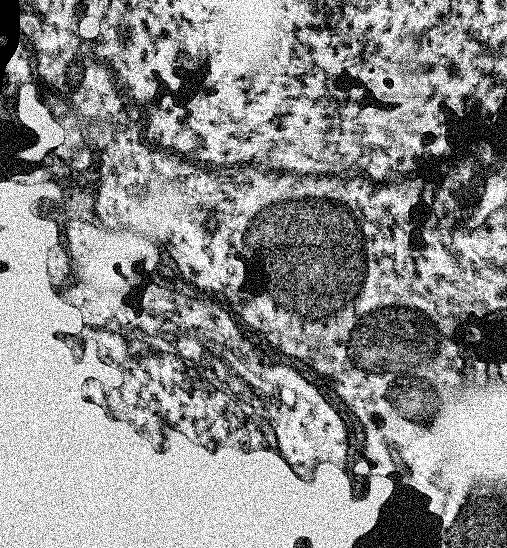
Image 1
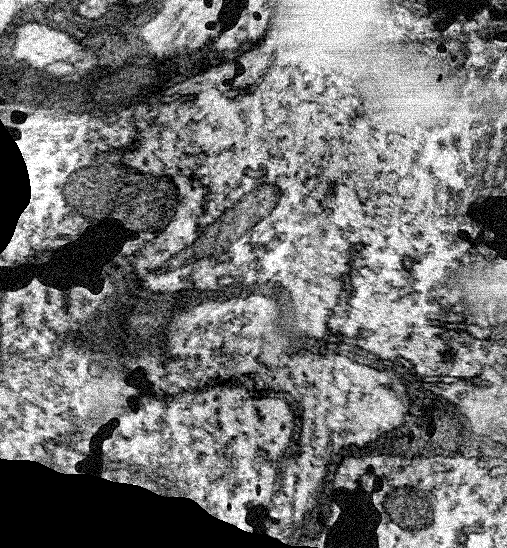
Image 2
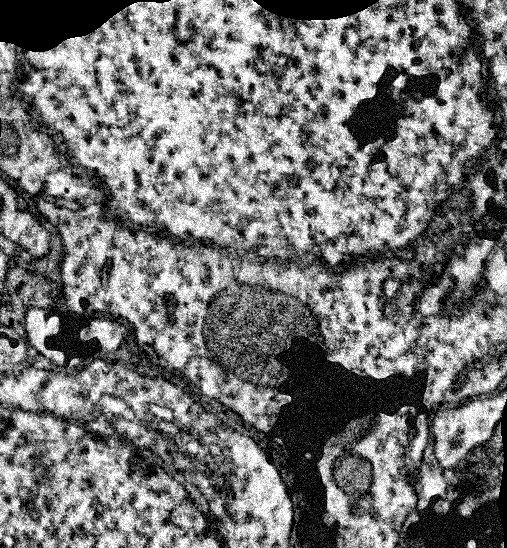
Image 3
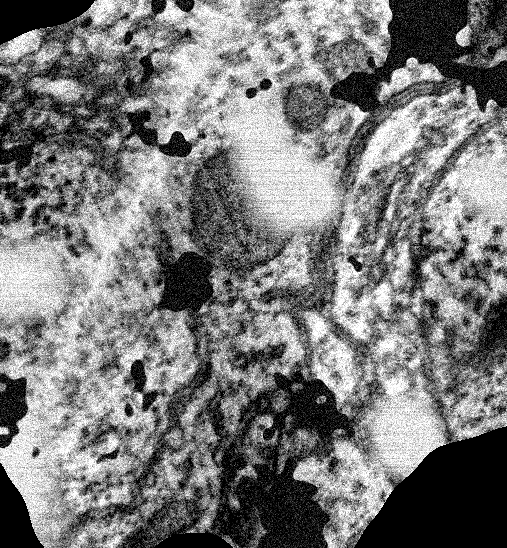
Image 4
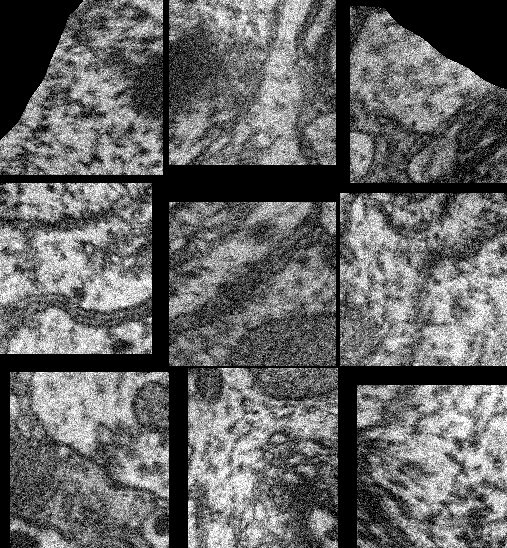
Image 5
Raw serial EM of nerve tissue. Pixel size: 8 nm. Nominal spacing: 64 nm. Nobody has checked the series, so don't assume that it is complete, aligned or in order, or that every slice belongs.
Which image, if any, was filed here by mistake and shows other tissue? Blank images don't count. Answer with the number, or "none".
2

